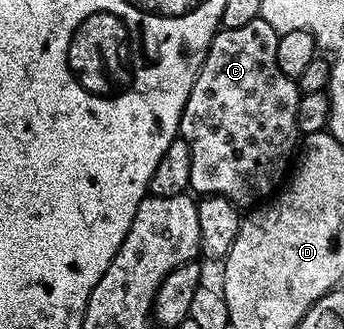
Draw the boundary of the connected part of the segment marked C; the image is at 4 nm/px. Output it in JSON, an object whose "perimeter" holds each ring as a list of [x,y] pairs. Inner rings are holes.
{"perimeter":[[[260,18],[240,29],[218,30],[211,41],[203,65],[191,85],[179,132],[180,138],[186,139],[191,149],[189,186],[198,196],[221,195],[236,203],[238,208],[249,209],[268,200],[282,186],[290,170],[299,143],[297,110],[302,94],[295,80],[279,69],[277,36],[277,31]]]}

